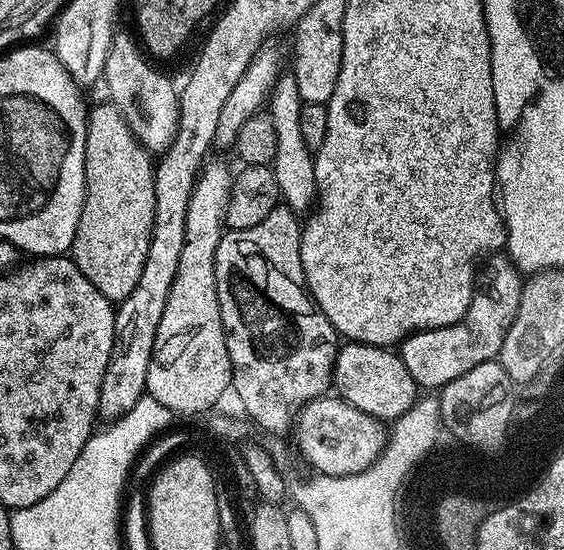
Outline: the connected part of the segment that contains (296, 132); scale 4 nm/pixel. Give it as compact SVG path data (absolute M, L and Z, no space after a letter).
M281 74L273 82L266 100L266 113L272 118L274 133L277 135L276 152L270 166L278 181L281 200L290 210L297 213L307 212L316 196L316 178L314 177L316 160L314 152L306 145L306 141L302 141L301 106L298 81L292 78L291 74Z

